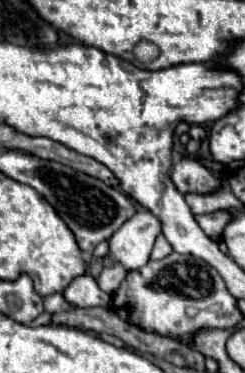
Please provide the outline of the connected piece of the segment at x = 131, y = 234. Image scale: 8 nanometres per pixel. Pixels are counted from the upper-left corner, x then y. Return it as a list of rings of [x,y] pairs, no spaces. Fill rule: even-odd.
[[[138,207],[138,213],[110,237],[112,259],[122,263],[128,271],[144,267],[150,261],[160,231],[160,219],[148,213],[148,209]]]

